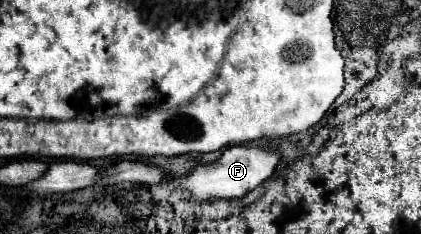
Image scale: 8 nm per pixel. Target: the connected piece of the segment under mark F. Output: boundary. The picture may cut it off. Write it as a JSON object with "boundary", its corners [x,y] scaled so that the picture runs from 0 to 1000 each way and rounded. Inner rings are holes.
{"boundary":[[[551,624],[513,692],[466,709],[437,769],[432,803],[456,821],[470,855],[494,846],[570,846],[613,786],[622,786],[660,709],[665,650],[660,632],[637,624]]]}

